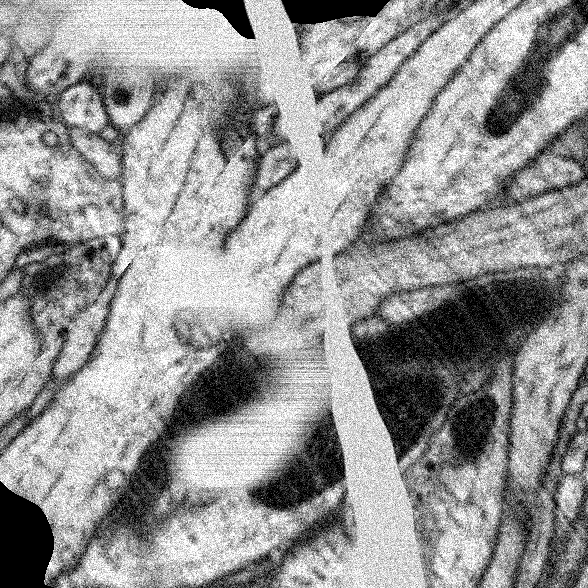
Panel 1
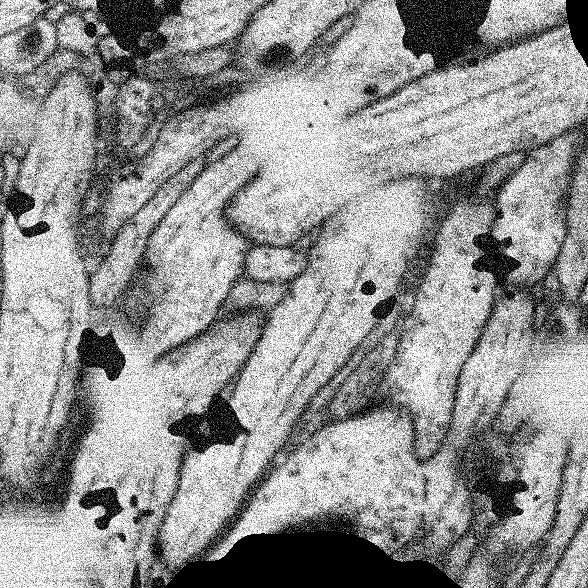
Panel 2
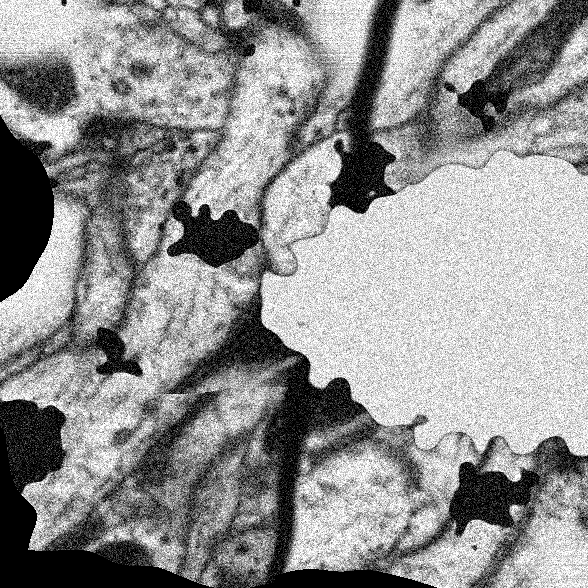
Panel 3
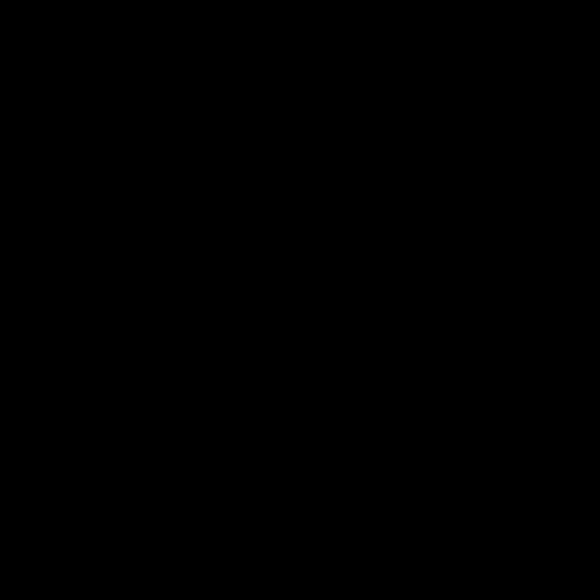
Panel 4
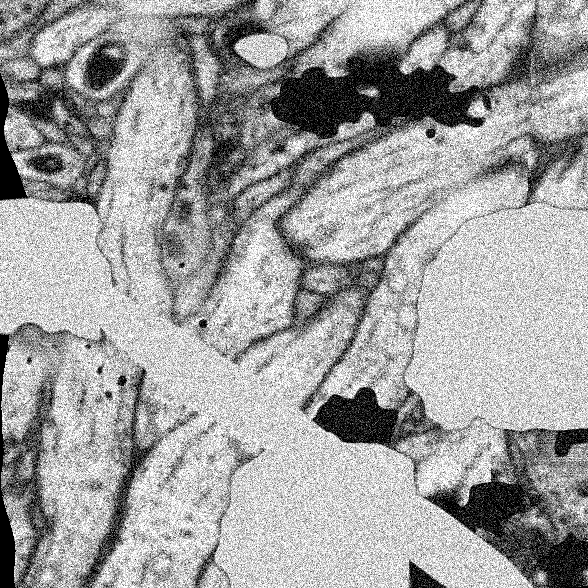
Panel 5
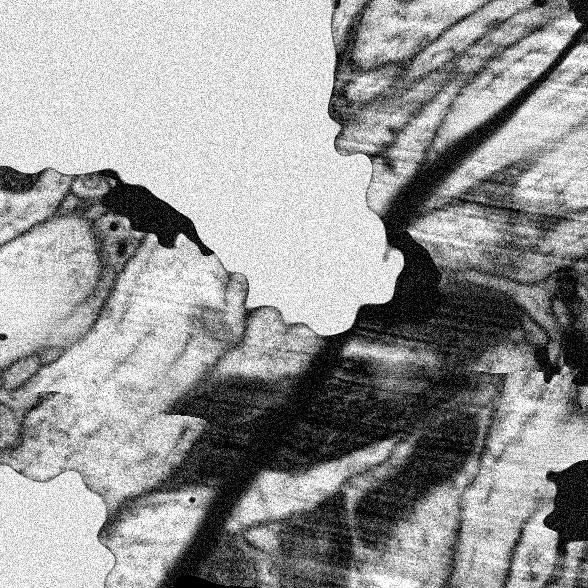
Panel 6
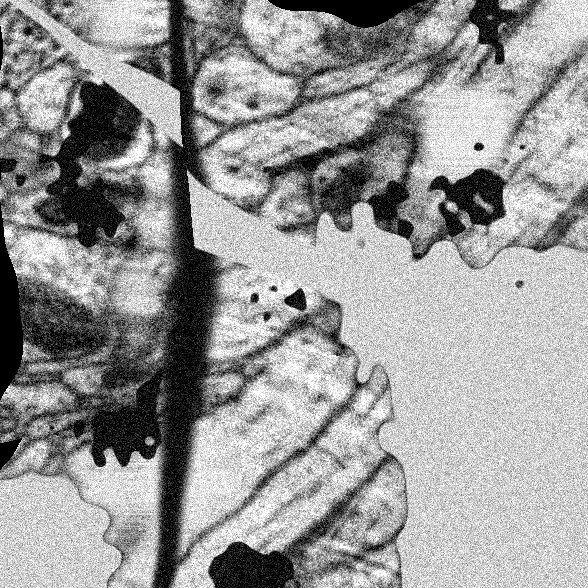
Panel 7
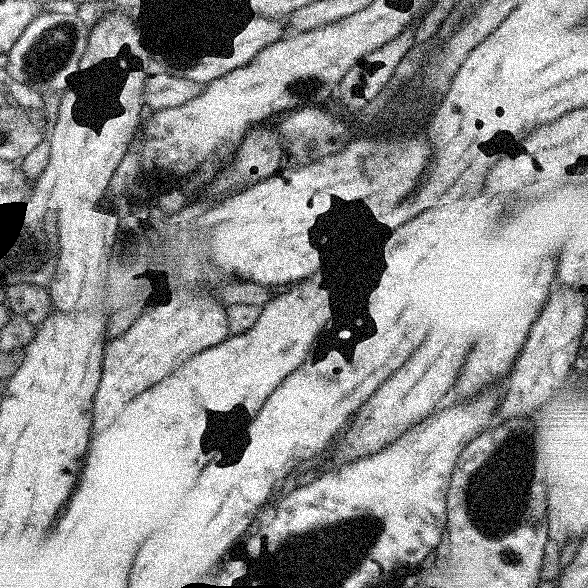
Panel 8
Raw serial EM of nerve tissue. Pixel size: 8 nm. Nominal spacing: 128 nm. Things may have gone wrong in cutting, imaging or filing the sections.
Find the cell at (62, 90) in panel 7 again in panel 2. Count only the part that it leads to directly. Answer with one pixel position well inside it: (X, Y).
(16, 6)

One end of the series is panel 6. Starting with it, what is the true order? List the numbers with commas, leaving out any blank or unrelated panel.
6, 1, 3, 2, 5, 8, 7

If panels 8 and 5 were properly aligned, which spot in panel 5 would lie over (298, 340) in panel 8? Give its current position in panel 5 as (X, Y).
(346, 328)

